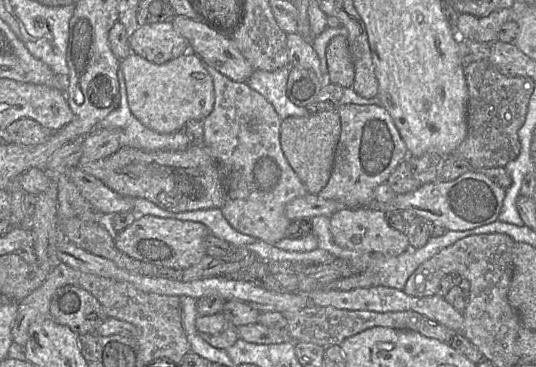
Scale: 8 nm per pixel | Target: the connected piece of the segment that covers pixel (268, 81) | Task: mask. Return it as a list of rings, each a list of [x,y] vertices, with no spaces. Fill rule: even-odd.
[[[290,66],[275,71],[254,70],[246,81],[247,85],[260,93],[275,109],[279,118],[302,117],[307,115],[304,107],[295,105],[287,96],[286,88]]]

